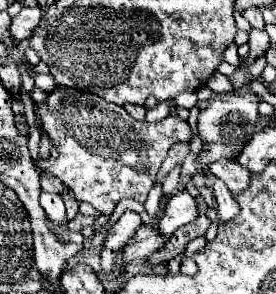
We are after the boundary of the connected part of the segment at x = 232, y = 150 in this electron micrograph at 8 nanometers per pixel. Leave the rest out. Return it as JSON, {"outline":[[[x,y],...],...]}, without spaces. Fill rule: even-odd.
{"outline":[[[237,87],[233,93],[225,93],[209,101],[209,105],[199,113],[199,119],[197,119],[199,139],[203,141],[203,147],[195,159],[197,171],[203,173],[205,169],[209,169],[211,163],[219,159],[237,159],[239,157],[251,133],[255,131],[257,117],[259,117],[257,103],[259,103],[259,97],[247,91],[245,87]]]}

